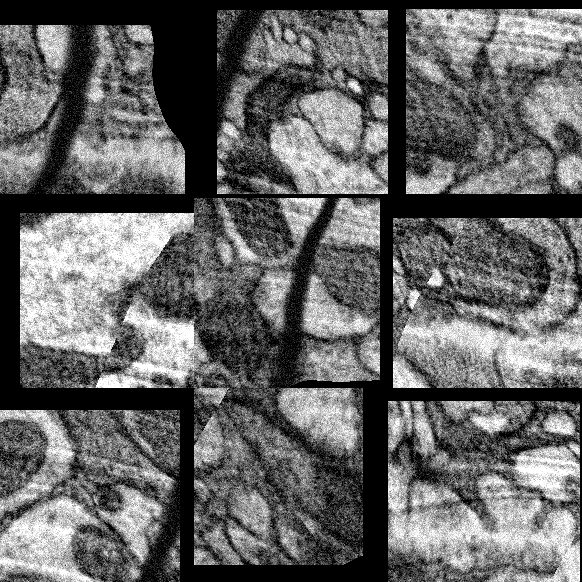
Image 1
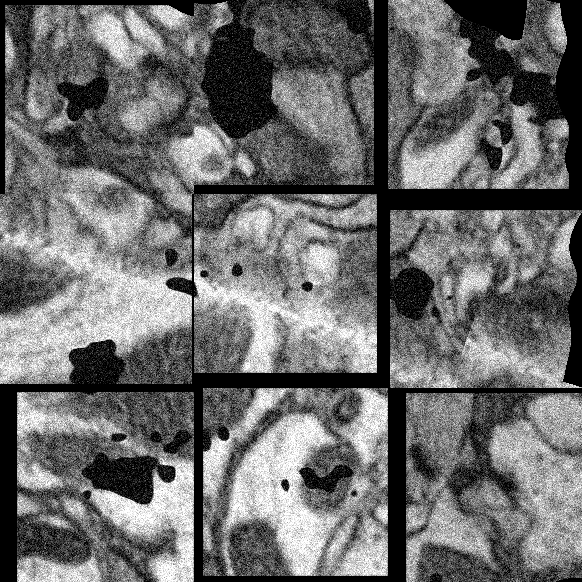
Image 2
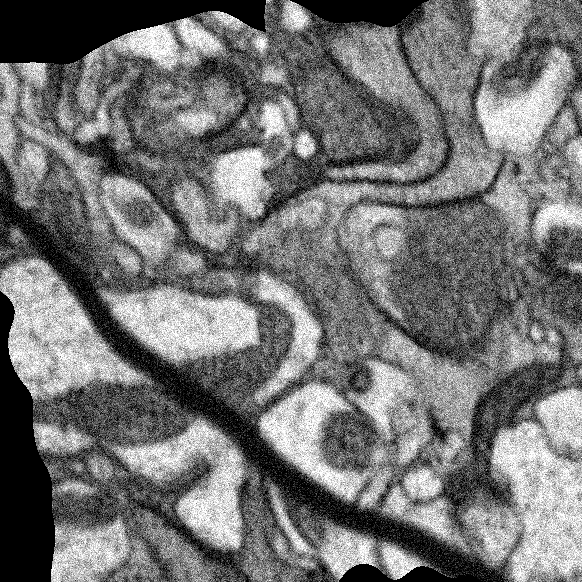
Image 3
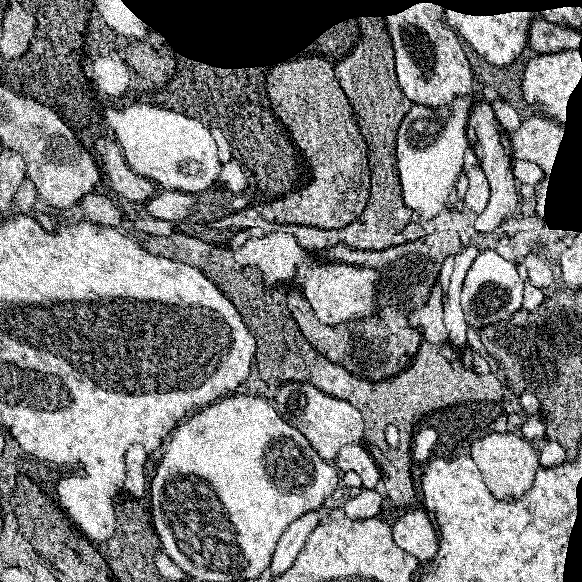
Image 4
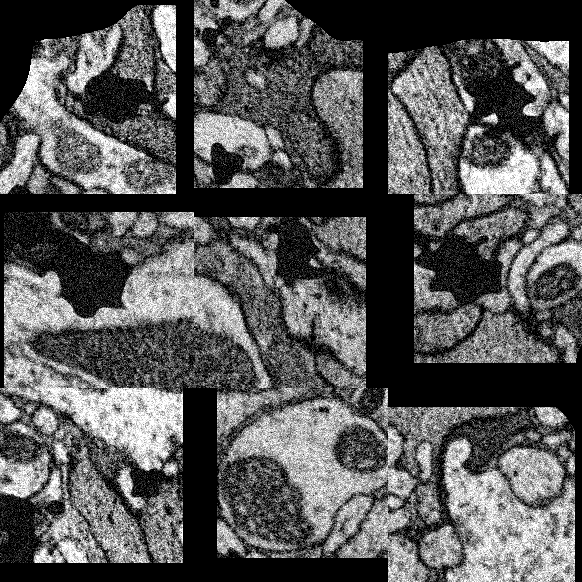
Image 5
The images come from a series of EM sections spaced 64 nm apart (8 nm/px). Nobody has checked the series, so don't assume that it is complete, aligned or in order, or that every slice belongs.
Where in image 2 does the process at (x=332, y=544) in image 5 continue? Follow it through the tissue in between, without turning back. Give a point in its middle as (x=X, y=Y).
(x=334, y=553)

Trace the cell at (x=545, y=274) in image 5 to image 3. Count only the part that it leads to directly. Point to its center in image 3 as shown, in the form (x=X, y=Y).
(x=562, y=229)

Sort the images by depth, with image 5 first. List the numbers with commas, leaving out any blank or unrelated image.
5, 4, 2, 3, 1

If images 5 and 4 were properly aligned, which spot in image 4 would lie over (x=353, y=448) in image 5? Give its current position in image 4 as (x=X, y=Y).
(x=286, y=466)

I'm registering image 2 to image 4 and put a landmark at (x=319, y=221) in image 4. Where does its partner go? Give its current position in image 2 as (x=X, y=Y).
(x=321, y=202)

